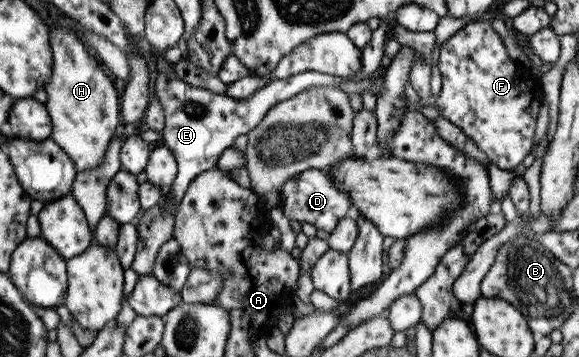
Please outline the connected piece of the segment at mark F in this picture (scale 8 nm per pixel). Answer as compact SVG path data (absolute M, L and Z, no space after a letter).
M475 20L461 27L440 44L438 55L437 68L441 76L441 88L435 103L441 112L440 116L460 128L497 168L507 171L520 168L523 157L532 152L535 118L542 100L539 79L531 74L531 69L513 64L506 54L501 38L487 21Z

